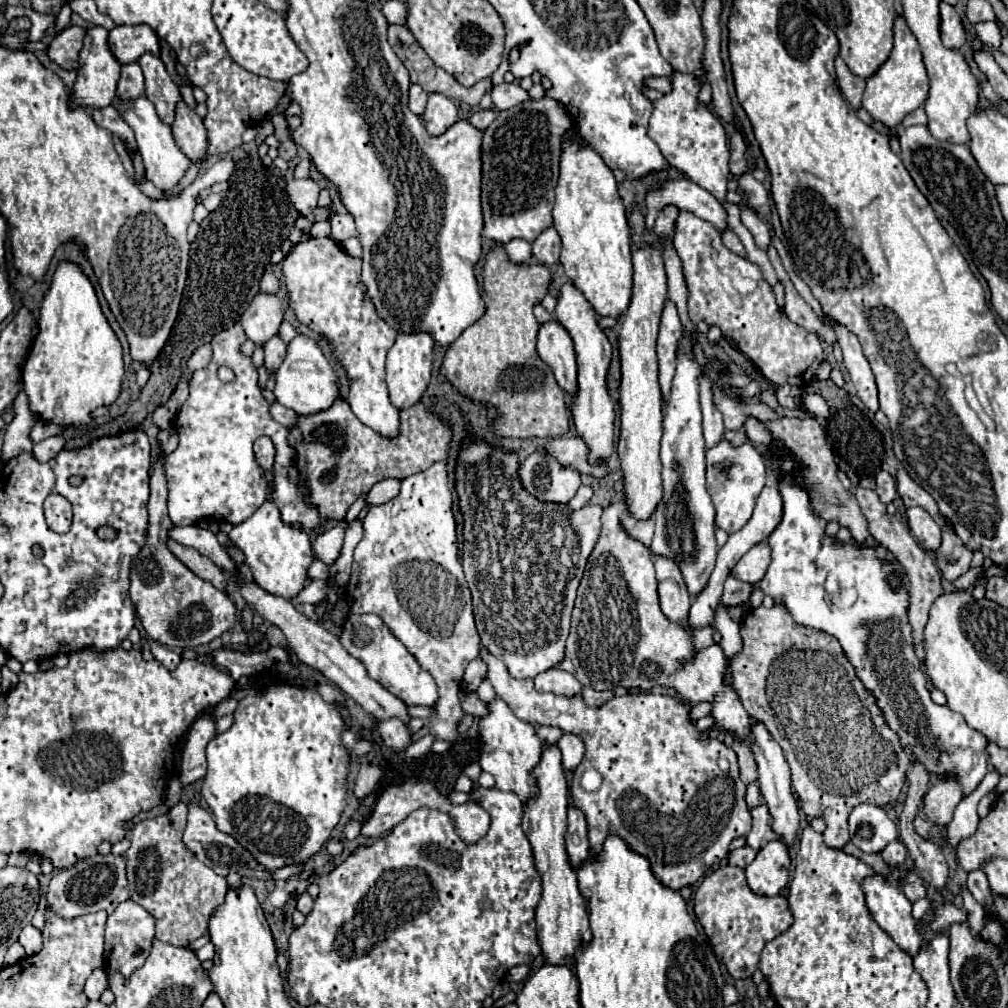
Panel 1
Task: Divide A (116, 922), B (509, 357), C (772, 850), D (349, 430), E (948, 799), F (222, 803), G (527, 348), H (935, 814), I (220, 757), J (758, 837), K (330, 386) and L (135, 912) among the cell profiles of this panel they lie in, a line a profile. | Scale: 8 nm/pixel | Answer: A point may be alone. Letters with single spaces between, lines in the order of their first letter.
A L
B G
C
D
E H
F I
J
K

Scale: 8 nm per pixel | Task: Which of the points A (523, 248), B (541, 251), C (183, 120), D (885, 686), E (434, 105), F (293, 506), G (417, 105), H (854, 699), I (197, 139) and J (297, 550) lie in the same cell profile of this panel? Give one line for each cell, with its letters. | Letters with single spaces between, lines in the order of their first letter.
A
B
C I
D
E
F
G
H
J

